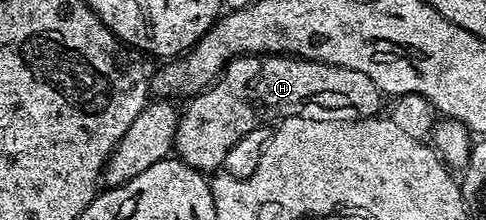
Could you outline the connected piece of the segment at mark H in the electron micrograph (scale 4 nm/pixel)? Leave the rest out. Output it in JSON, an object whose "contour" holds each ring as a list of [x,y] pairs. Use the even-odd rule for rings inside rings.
{"contour":[[[238,55],[236,59],[228,61],[210,87],[194,96],[187,108],[182,108],[173,151],[195,171],[215,173],[222,168],[219,166],[226,161],[227,154],[246,135],[253,134],[266,123],[274,124],[294,115],[317,121],[370,119],[380,114],[379,99],[379,87],[373,85],[365,73],[357,73],[353,69],[318,63],[312,59],[296,59],[294,55]]]}

